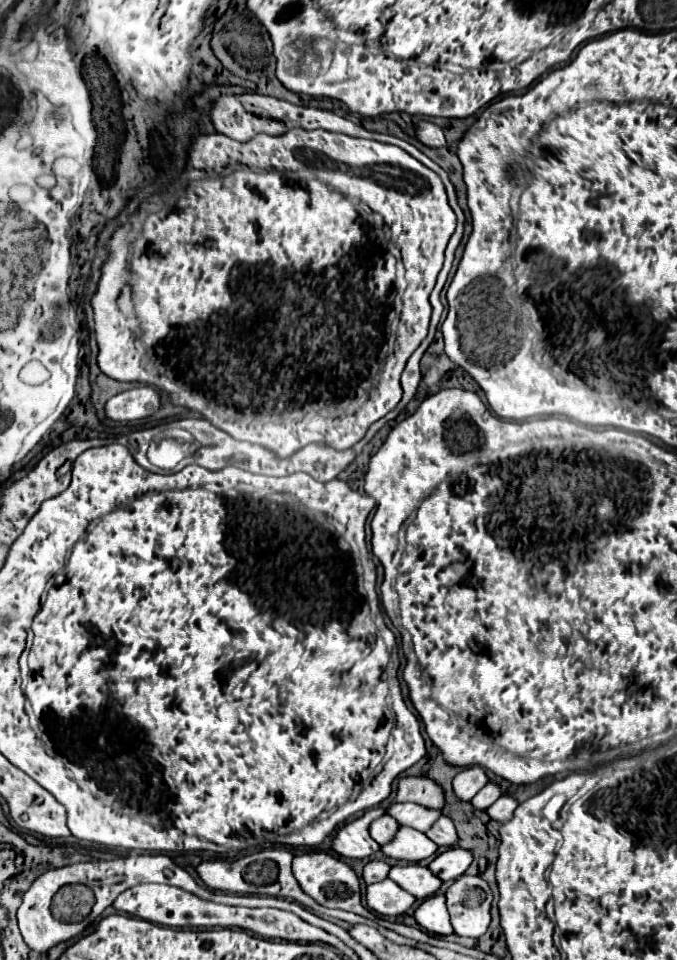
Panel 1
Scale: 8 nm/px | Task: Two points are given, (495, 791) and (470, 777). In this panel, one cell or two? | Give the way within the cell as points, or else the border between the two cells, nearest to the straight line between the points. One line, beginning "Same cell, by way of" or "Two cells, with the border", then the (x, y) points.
Two cells, with the border (470, 802), (473, 799), (473, 796), (476, 796), (479, 793), (479, 790), (481, 790), (483, 786), (486, 786), (490, 782)

